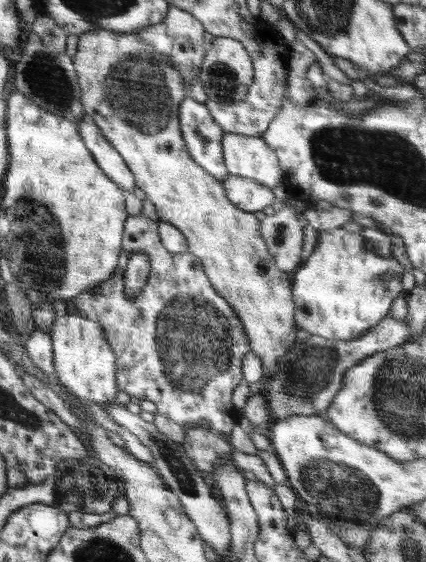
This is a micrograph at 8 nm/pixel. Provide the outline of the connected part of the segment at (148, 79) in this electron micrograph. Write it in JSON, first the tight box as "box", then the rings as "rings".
{"box":[73,30,298,382],"rings":[[[109,30],[87,31],[78,36],[73,66],[77,72],[80,102],[84,113],[95,122],[103,137],[119,152],[135,176],[137,189],[155,205],[161,221],[175,226],[186,239],[188,251],[199,258],[204,273],[217,294],[231,305],[249,339],[249,348],[259,355],[266,382],[276,374],[277,361],[298,342],[292,274],[277,268],[260,234],[259,220],[227,199],[222,181],[210,176],[189,155],[180,130],[179,108],[189,97],[181,73],[171,65],[171,57],[155,51],[151,43],[133,35]]]}

